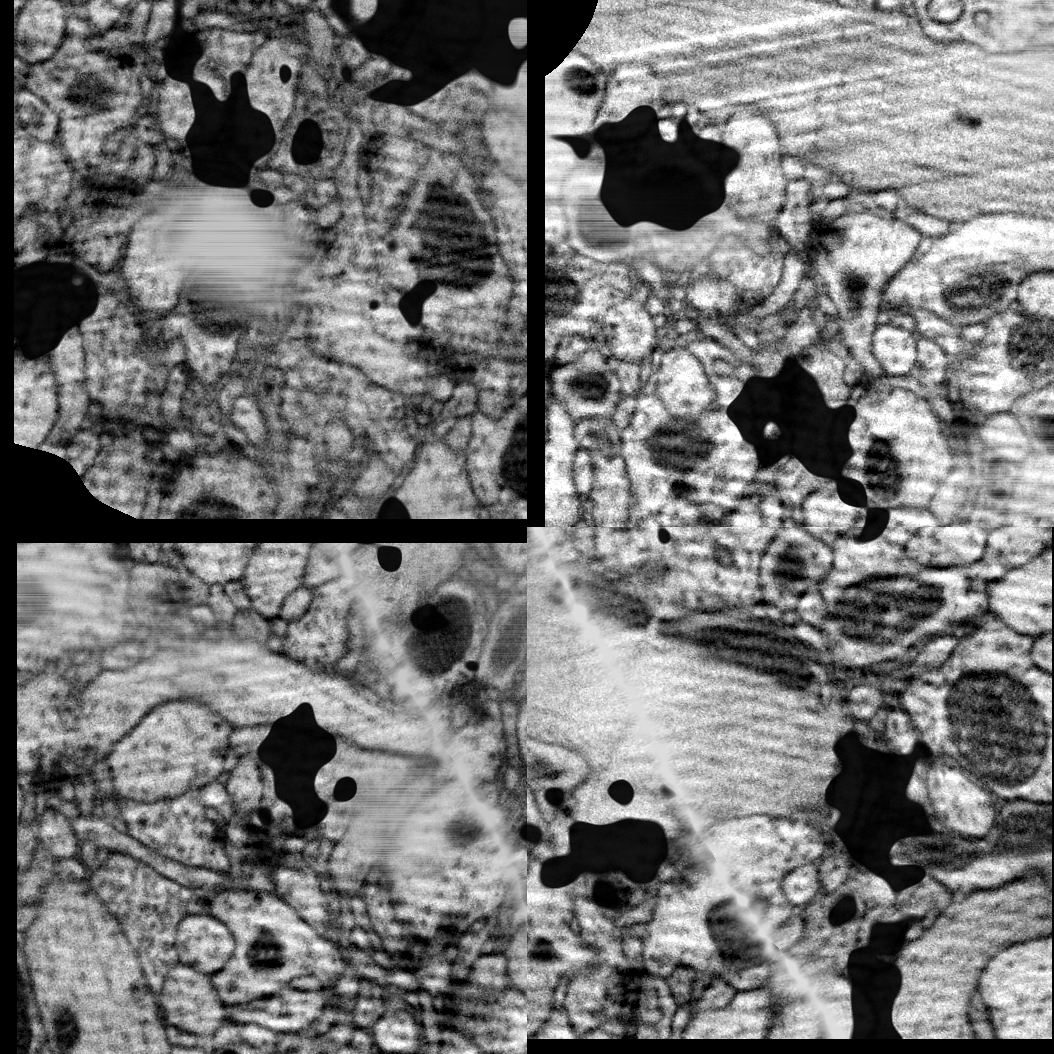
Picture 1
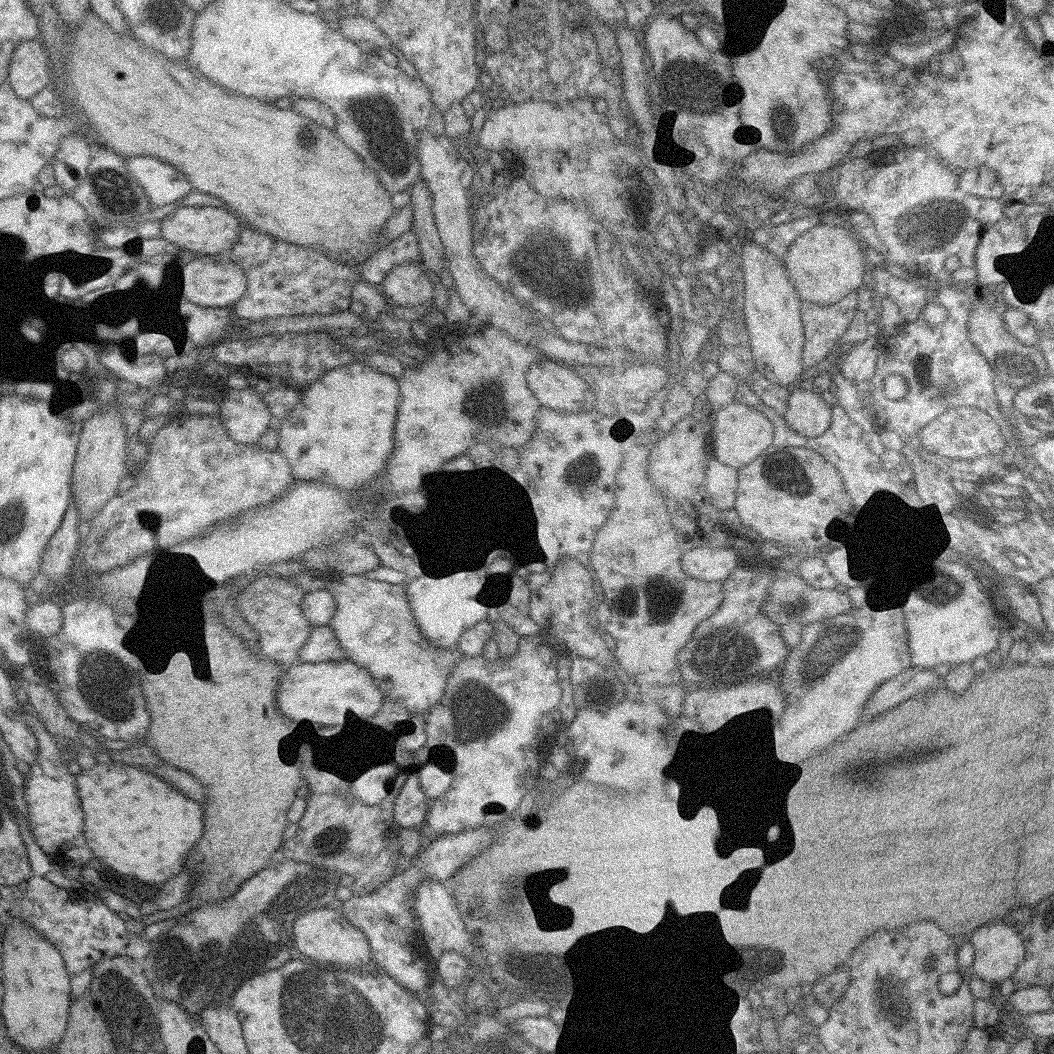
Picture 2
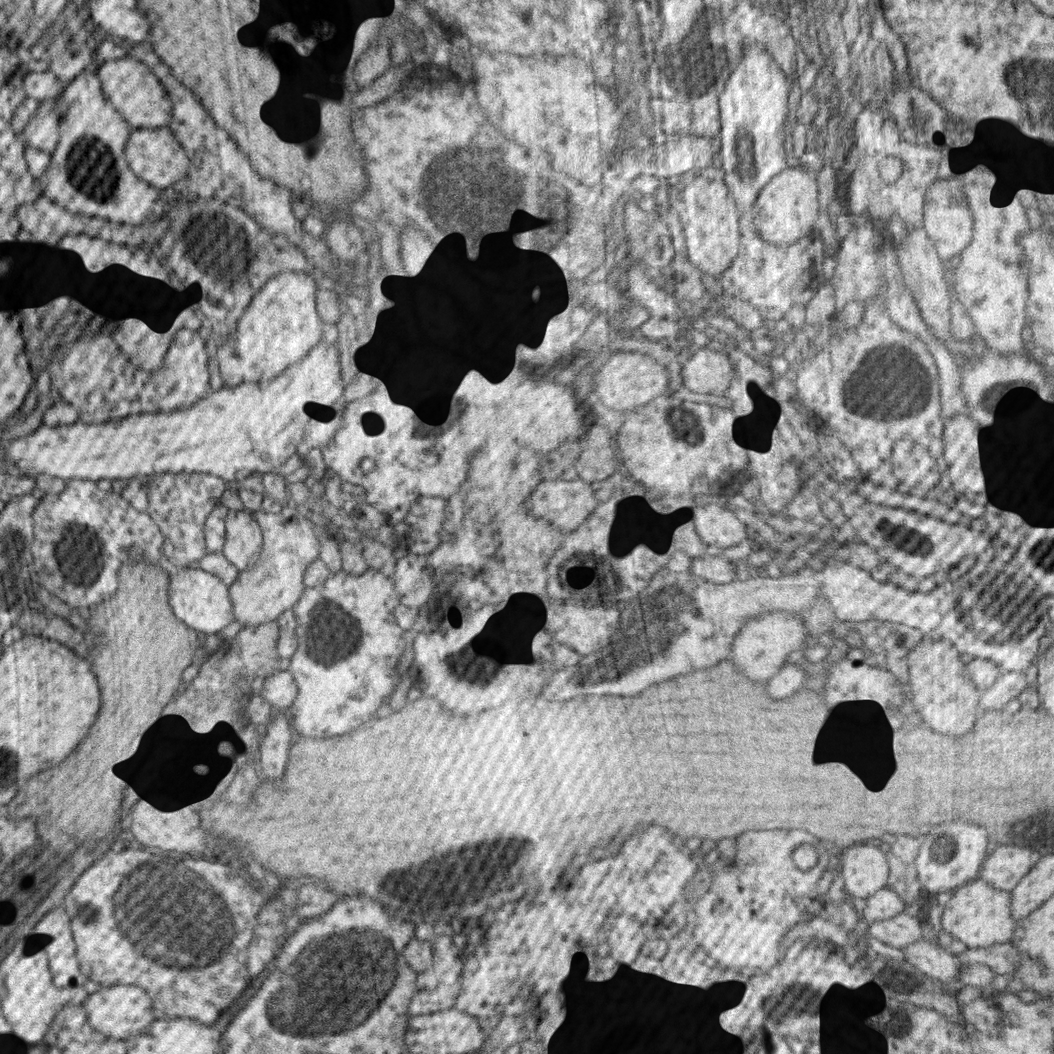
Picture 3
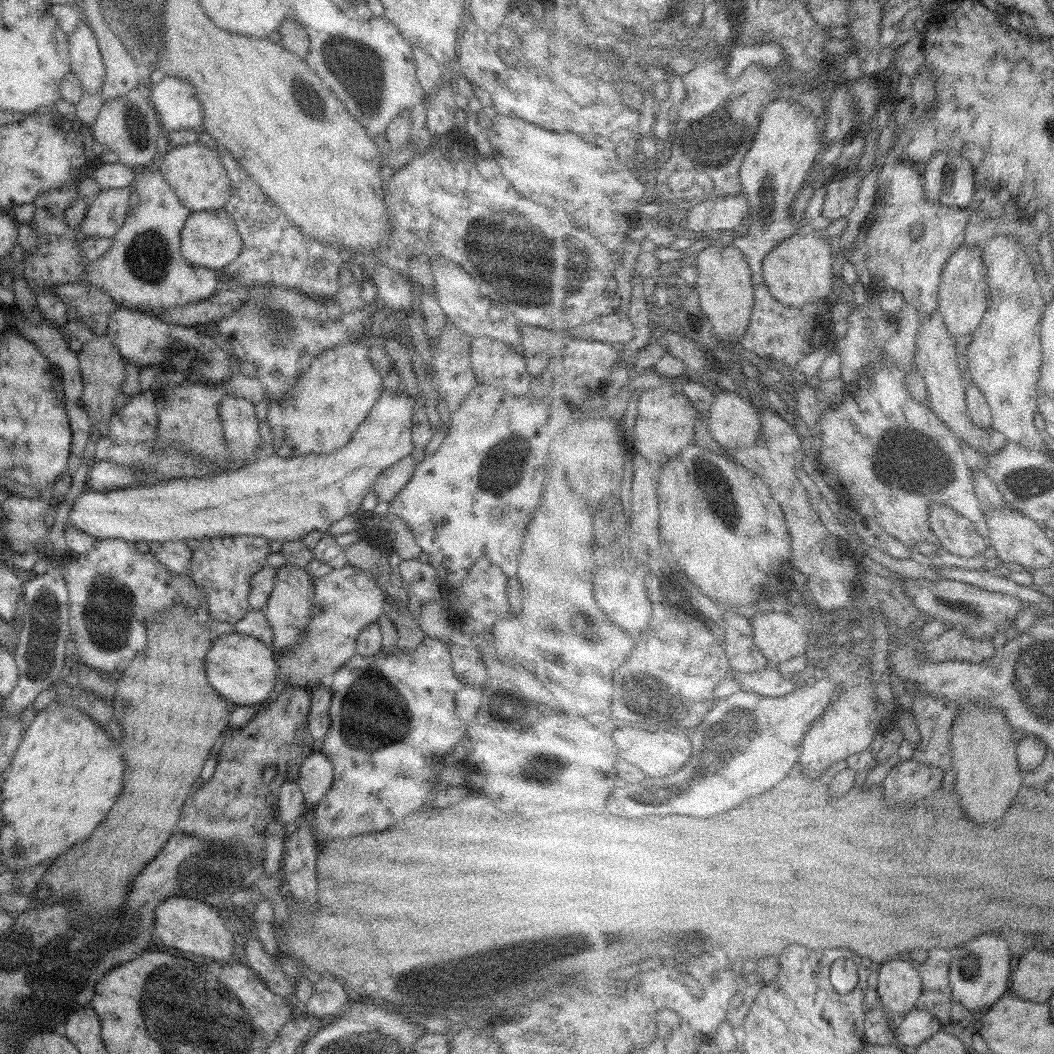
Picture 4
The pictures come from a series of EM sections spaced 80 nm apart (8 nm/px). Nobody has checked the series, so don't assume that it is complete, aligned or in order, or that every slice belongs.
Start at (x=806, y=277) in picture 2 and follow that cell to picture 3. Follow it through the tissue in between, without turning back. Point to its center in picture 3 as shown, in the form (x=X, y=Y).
(x=787, y=210)

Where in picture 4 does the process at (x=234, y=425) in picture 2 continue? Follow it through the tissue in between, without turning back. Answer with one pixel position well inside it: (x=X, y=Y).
(x=238, y=421)

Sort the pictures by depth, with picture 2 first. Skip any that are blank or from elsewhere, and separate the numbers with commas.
2, 1, 4, 3

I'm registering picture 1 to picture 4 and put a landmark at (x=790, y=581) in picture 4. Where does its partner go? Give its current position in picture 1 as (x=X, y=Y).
(x=856, y=389)

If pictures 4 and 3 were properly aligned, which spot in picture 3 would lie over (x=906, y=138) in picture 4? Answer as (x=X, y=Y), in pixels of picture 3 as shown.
(x=868, y=87)

